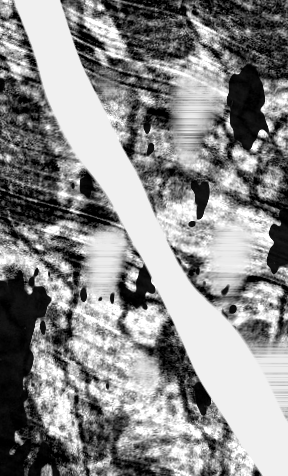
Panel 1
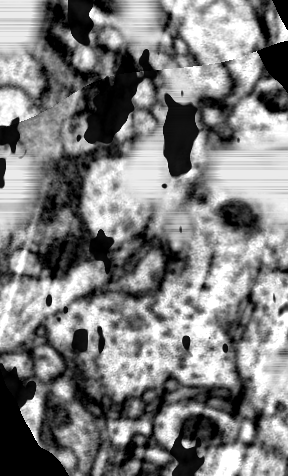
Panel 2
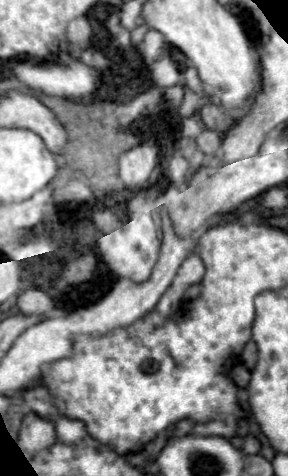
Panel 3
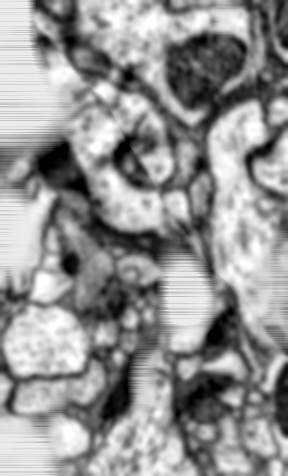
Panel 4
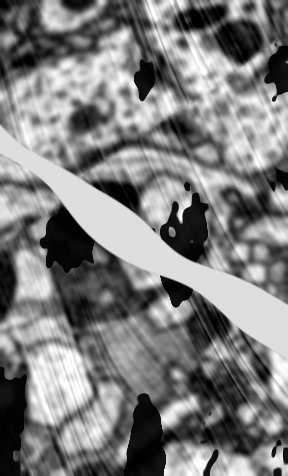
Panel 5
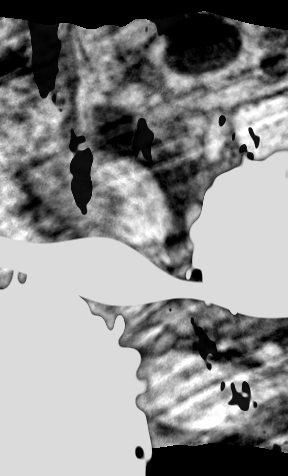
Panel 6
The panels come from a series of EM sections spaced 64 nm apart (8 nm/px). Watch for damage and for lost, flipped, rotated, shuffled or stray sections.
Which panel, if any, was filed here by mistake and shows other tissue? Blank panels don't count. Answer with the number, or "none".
1

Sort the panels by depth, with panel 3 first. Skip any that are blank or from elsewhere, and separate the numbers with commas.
3, 5, 2, 6, 4

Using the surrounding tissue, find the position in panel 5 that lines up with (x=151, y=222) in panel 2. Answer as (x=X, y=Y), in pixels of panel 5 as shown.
(x=187, y=169)

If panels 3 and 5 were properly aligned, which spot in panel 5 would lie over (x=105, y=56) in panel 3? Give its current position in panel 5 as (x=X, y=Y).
(x=223, y=409)

